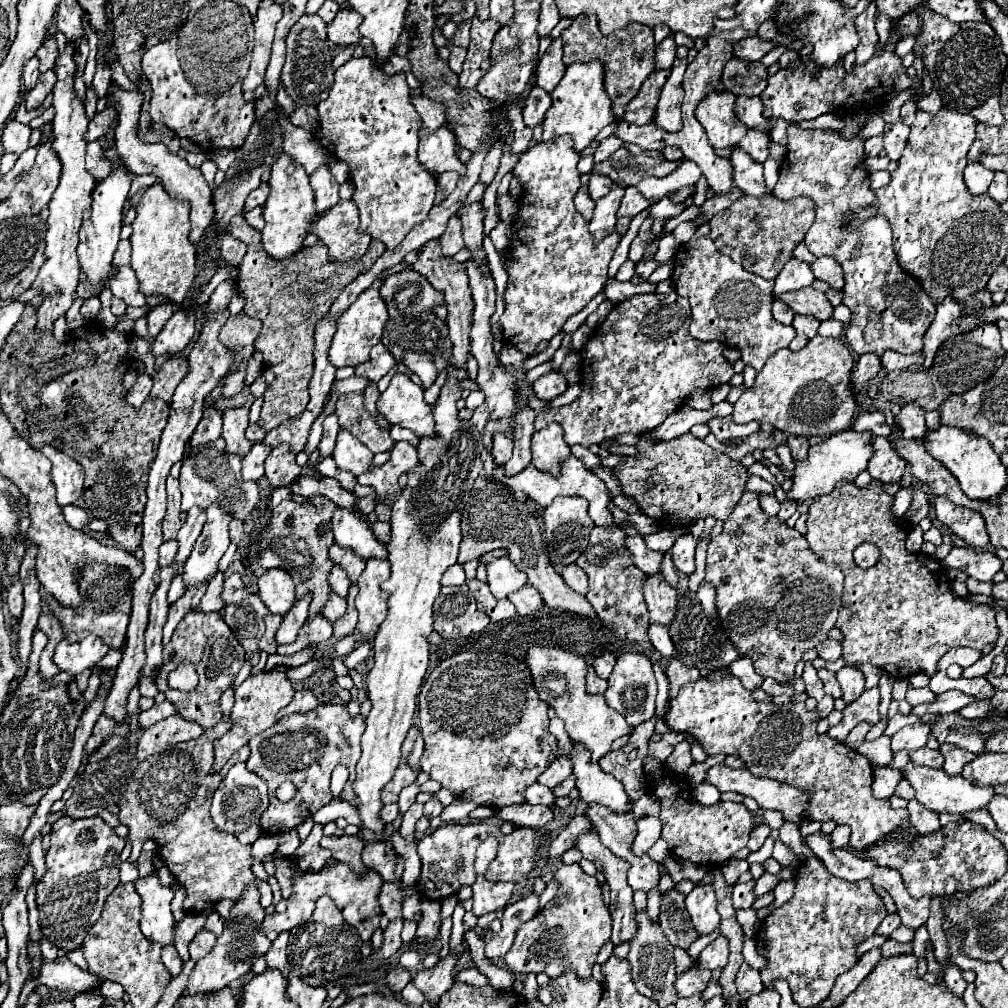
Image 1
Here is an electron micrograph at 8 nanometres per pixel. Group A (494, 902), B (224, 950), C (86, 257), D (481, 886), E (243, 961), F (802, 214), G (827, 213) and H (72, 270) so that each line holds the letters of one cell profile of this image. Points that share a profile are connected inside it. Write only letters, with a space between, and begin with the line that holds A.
A D
B E
C
F
G
H

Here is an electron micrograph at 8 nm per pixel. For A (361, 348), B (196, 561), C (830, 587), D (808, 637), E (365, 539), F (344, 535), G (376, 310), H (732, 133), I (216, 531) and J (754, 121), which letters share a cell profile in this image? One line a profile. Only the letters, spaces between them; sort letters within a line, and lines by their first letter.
A G
B I
C D
E F
H
J

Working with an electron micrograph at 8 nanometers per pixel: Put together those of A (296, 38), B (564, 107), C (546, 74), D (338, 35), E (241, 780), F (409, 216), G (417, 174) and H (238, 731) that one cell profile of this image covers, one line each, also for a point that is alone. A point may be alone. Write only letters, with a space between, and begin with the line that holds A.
A
B
C
D
E
F G
H

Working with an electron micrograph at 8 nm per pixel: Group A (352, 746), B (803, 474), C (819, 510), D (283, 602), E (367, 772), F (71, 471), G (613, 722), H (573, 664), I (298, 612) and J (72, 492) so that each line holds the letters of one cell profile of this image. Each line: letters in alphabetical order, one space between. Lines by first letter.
A
B
C
D
E
F J
G H
I

